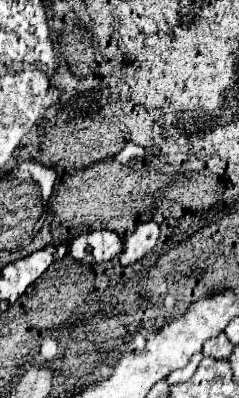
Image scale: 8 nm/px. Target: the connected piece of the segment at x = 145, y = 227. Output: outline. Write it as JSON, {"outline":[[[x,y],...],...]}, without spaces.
{"outline":[[[153,221],[139,223],[137,229],[133,231],[133,235],[129,235],[125,241],[125,249],[119,255],[121,265],[127,267],[127,265],[133,265],[135,261],[143,259],[155,247],[157,237],[159,237],[159,225],[157,223],[153,223]]]}

